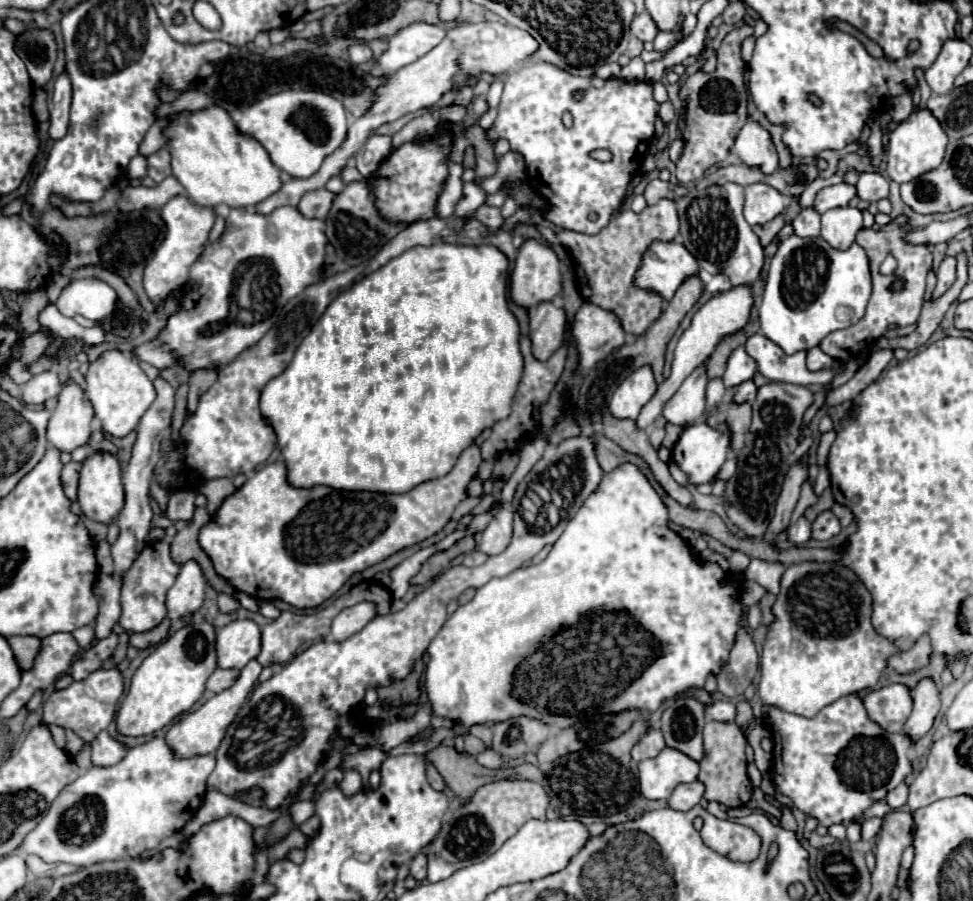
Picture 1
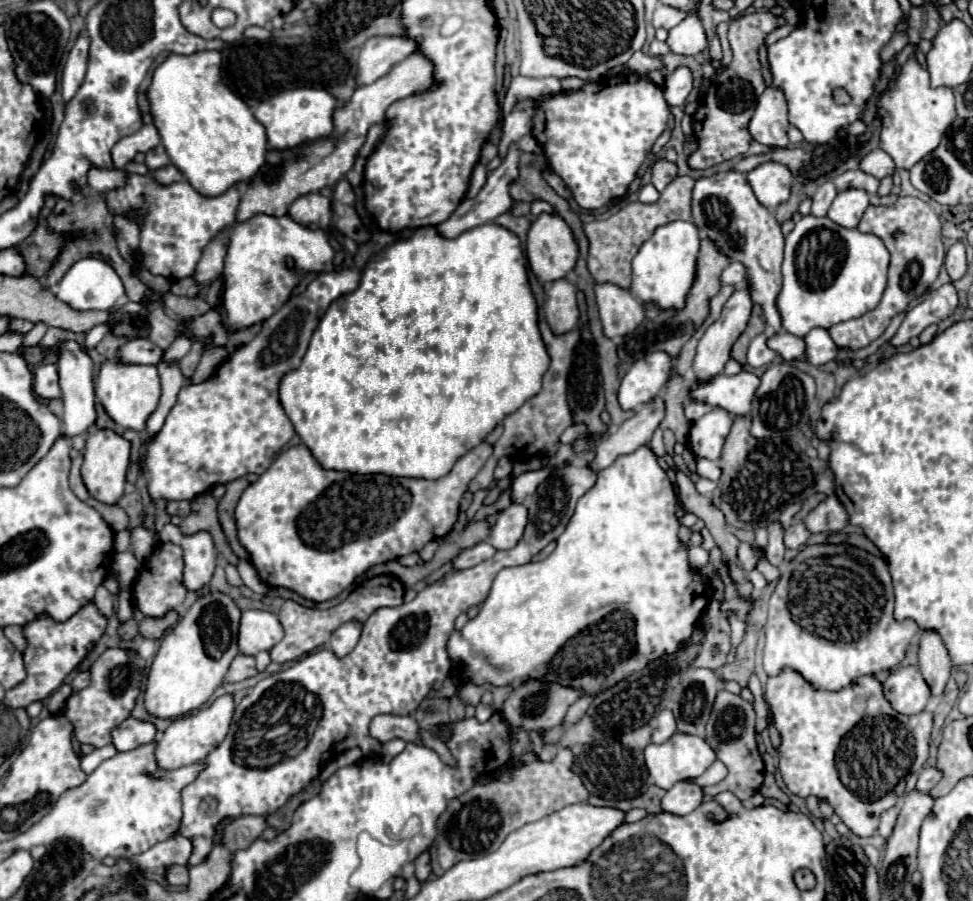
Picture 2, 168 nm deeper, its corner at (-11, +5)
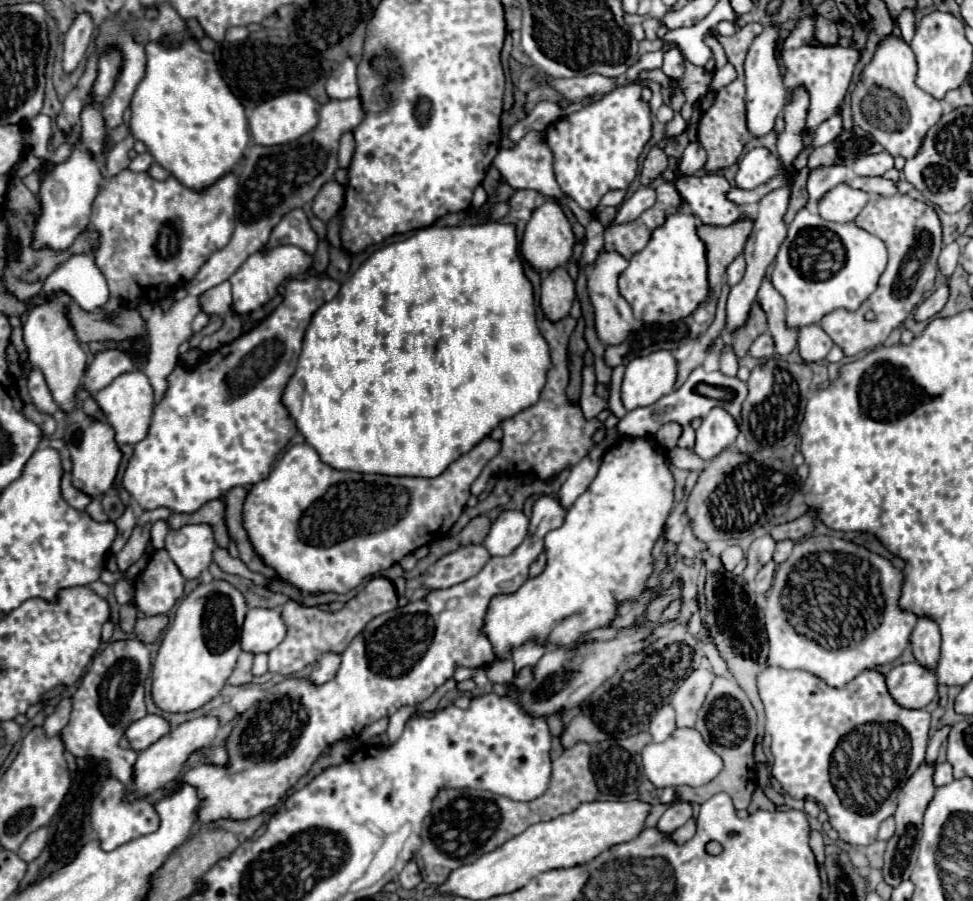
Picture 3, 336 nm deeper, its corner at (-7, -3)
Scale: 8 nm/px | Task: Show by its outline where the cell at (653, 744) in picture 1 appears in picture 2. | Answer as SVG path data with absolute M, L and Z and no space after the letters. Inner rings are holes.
M663 710L657 720L655 720L655 730L653 730L653 736L651 736L651 742L653 744L663 744L665 740L669 740L673 734L675 734L675 718L673 718L673 712L671 710Z

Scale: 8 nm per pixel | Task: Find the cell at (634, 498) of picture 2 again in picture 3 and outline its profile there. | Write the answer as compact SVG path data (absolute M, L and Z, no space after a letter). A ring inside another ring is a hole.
M635 436L619 438L603 456L597 476L589 488L575 500L567 510L563 526L551 530L545 536L545 546L549 546L549 562L537 578L529 578L515 594L495 596L489 604L485 616L483 632L489 636L493 650L499 658L505 658L511 648L535 640L539 644L561 644L575 646L579 630L607 628L615 618L617 602L639 598L645 586L645 580L653 574L651 548L655 546L663 522L673 508L673 474L667 464L667 454L651 440L641 440Z

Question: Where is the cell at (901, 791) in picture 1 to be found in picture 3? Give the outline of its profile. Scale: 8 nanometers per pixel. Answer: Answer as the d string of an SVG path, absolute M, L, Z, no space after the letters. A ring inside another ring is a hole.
M941 762L941 764L937 764L933 782L935 782L935 786L945 786L945 784L953 782L953 768L951 768L949 762Z

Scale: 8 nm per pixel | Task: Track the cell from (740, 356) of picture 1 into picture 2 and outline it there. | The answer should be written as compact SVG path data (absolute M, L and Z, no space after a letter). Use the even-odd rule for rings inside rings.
M759 334L757 338L751 340L749 350L747 350L747 364L749 366L759 368L759 366L767 366L769 362L773 362L775 352L765 344L765 340L767 340L765 334Z

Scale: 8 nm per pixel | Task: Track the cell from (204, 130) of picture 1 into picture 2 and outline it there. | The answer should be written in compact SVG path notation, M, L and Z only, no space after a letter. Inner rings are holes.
M215 50L197 52L191 56L171 54L153 72L153 82L147 90L151 102L151 114L155 126L161 134L161 142L171 158L171 162L181 170L187 182L203 196L221 196L235 184L251 184L265 164L267 156L267 132L261 122L253 116L249 106L237 98L219 76L221 54Z

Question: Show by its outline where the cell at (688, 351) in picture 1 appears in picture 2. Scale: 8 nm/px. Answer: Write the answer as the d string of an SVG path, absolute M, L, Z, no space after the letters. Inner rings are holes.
M661 396L643 404L635 416L625 420L619 428L611 430L607 438L603 438L597 446L597 456L591 462L591 468L597 472L613 464L613 460L621 454L631 454L637 448L649 444L655 428L665 418L665 400Z

